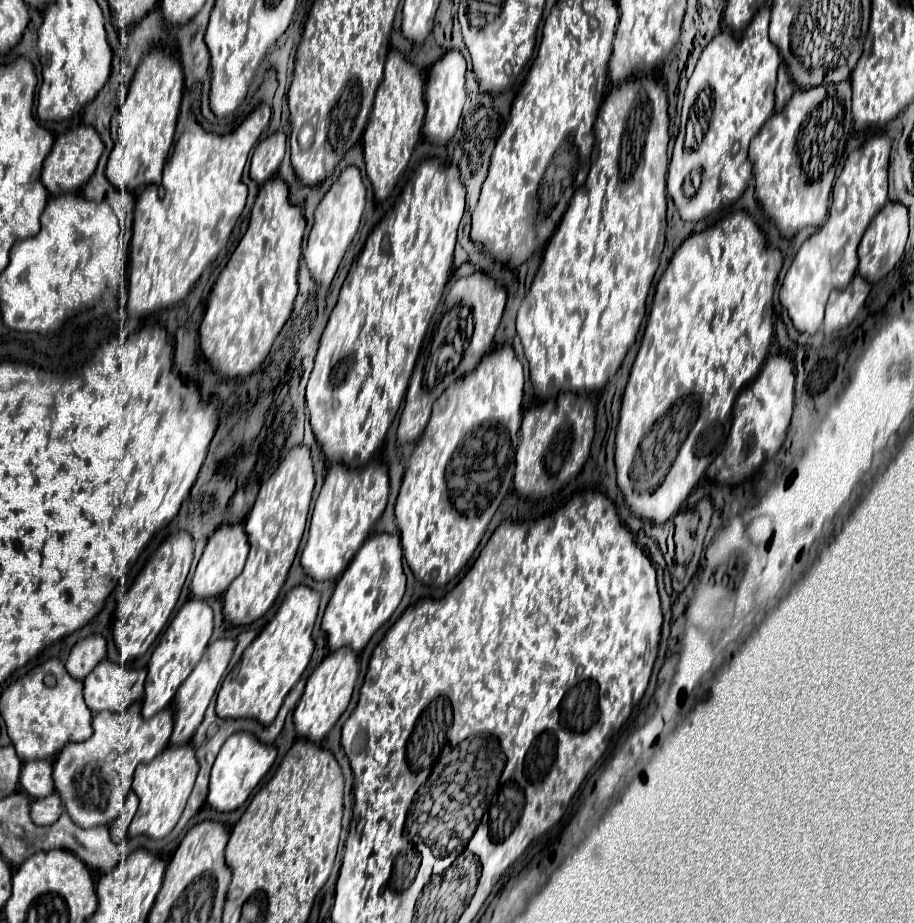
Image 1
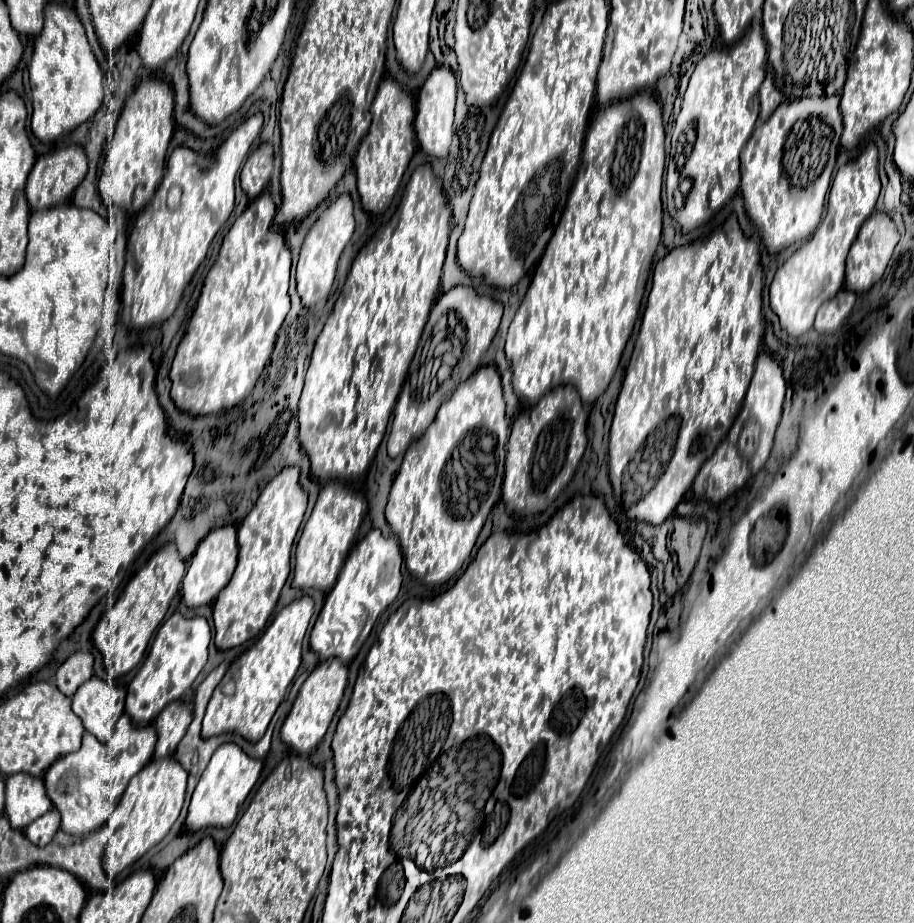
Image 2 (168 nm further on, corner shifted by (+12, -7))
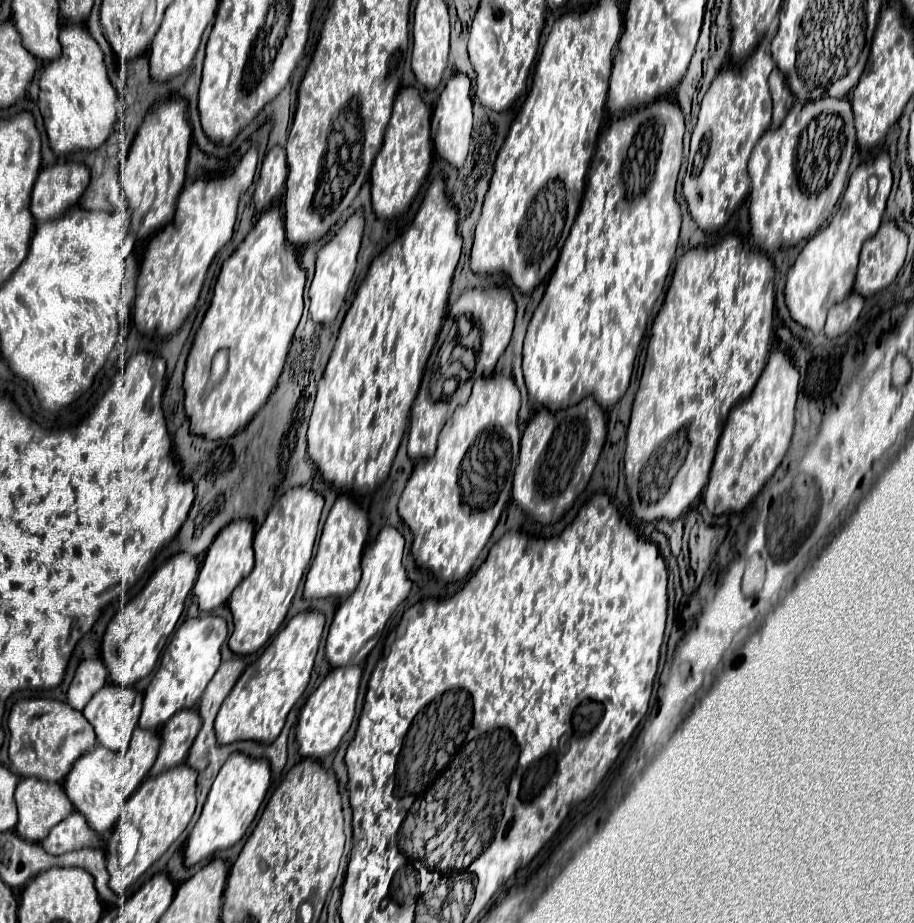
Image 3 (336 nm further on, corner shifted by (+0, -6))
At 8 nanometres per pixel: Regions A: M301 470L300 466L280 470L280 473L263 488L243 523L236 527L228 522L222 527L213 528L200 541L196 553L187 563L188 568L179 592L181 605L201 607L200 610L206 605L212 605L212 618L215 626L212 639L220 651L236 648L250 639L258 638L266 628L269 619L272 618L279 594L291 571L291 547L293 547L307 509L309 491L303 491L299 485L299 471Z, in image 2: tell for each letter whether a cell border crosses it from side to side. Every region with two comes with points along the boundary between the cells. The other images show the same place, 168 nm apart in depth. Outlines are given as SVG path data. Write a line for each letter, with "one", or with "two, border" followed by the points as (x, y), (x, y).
A: two, border (237, 527), (237, 564), (228, 583), (216, 595), (211, 604)

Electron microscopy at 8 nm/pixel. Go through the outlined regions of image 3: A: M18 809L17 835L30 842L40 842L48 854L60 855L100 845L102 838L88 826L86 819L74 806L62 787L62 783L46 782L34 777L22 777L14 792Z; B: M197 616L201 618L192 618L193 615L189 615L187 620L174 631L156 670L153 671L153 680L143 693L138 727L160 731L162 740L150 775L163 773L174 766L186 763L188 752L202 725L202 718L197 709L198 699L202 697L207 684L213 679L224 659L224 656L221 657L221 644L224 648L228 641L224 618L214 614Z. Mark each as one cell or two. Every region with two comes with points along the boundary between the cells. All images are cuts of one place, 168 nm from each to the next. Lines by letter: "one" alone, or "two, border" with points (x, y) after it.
A: two, border (73, 811), (56, 823), (40, 843)
B: two, border (196, 707), (180, 709), (161, 727), (160, 731)

